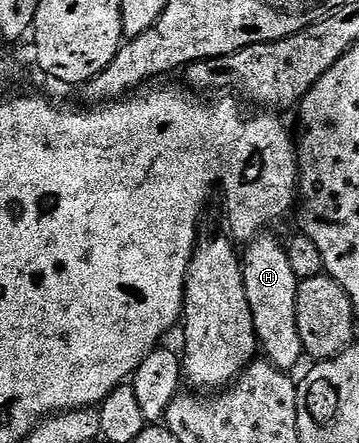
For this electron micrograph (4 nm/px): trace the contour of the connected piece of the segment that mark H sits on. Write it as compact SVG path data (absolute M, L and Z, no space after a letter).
M255 236L247 244L251 245L247 247L246 253L244 249L244 256L241 258L244 291L248 291L248 307L252 307L254 330L258 336L258 344L265 360L272 362L278 369L294 371L294 368L298 365L298 360L304 357L302 340L298 334L298 324L296 323L296 303L298 302L300 278L294 272L287 250L283 246L281 249L272 238L266 236Z

